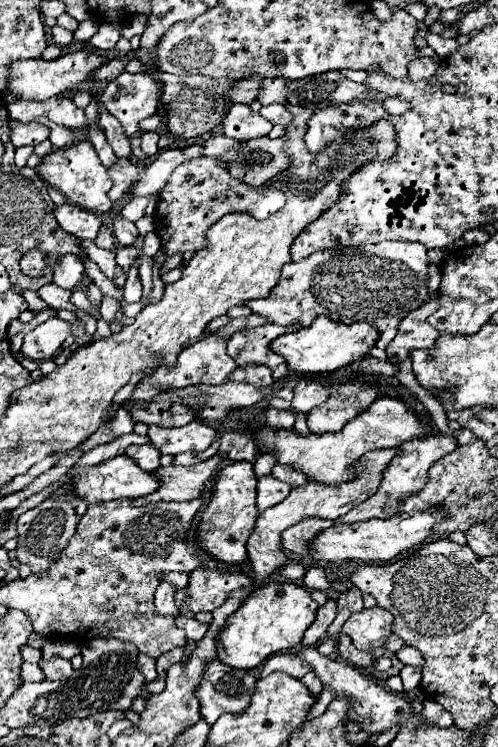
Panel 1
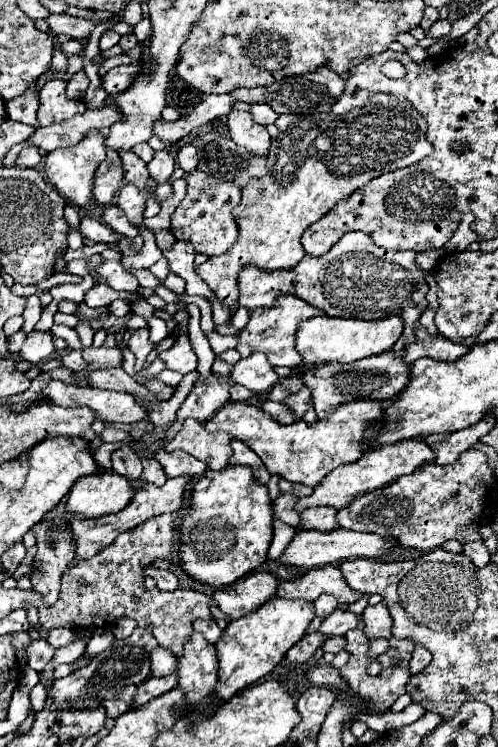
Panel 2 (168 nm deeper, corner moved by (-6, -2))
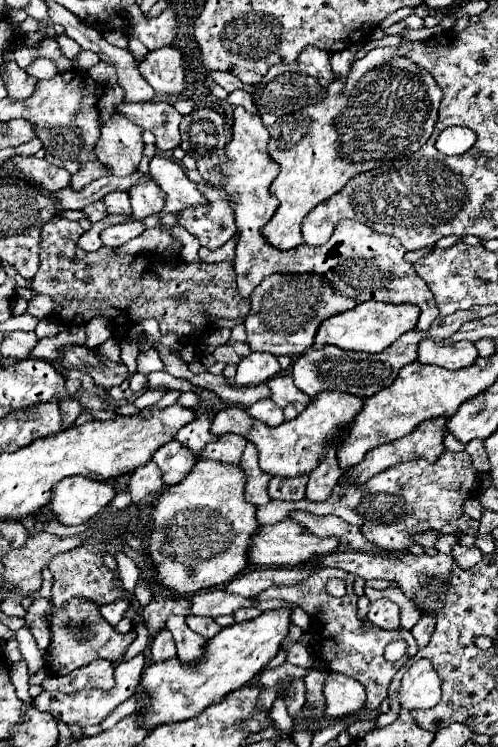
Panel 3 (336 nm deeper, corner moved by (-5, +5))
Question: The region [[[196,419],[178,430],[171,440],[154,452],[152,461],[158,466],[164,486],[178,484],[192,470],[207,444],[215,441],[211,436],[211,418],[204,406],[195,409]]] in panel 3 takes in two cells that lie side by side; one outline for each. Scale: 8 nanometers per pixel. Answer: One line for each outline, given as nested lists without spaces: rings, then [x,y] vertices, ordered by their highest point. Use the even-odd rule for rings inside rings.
[[[204,406],[195,409],[196,419],[178,430],[175,439],[183,447],[190,450],[194,459],[201,459],[202,451],[205,451],[207,444],[215,441],[211,436],[211,418],[205,412]]]
[[[175,439],[156,450],[152,461],[161,472],[163,485],[171,486],[189,474],[197,459]]]

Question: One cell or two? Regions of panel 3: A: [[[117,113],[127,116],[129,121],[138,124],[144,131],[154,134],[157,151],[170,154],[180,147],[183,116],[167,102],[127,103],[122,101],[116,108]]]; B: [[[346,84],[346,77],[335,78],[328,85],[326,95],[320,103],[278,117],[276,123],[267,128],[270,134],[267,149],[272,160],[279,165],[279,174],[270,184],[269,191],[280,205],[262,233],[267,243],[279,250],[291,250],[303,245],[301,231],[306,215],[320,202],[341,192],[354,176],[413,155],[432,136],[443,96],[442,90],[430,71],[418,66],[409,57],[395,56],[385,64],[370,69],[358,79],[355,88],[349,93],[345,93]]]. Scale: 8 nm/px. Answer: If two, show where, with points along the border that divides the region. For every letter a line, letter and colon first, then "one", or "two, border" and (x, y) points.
A: one
B: one

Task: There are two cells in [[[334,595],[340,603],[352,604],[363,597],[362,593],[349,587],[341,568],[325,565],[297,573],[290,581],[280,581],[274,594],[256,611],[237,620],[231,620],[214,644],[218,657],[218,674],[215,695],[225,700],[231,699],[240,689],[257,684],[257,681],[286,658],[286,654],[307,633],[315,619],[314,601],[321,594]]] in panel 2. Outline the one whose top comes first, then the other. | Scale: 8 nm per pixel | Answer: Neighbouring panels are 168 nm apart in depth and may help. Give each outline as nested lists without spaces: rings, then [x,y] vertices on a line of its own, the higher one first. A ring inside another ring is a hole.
[[[325,565],[297,573],[290,581],[280,581],[276,594],[286,599],[314,602],[321,594],[334,595],[340,603],[352,604],[363,597],[349,587],[341,568]]]
[[[274,594],[256,611],[237,620],[231,620],[214,644],[218,657],[218,674],[215,695],[225,700],[231,699],[240,689],[257,684],[257,681],[286,658],[286,654],[307,633],[315,619],[313,602],[305,599],[286,599]]]

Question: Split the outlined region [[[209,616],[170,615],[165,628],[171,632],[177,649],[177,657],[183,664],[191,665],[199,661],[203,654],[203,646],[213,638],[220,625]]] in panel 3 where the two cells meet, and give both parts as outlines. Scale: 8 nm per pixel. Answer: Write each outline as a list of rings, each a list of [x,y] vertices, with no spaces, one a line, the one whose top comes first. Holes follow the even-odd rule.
[[[170,615],[165,628],[171,632],[174,639],[177,657],[183,664],[191,665],[198,663],[207,640],[191,630],[189,625],[186,625],[186,620],[187,616]]]
[[[191,615],[187,616],[186,625],[189,625],[191,630],[197,632],[199,636],[203,636],[203,638],[208,641],[221,629],[220,625],[214,621],[215,620],[209,616]]]

